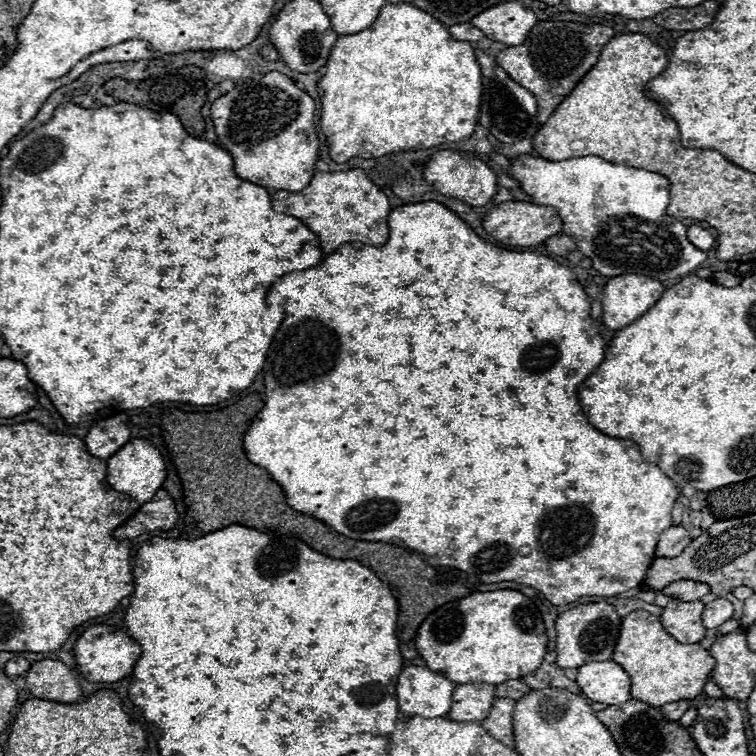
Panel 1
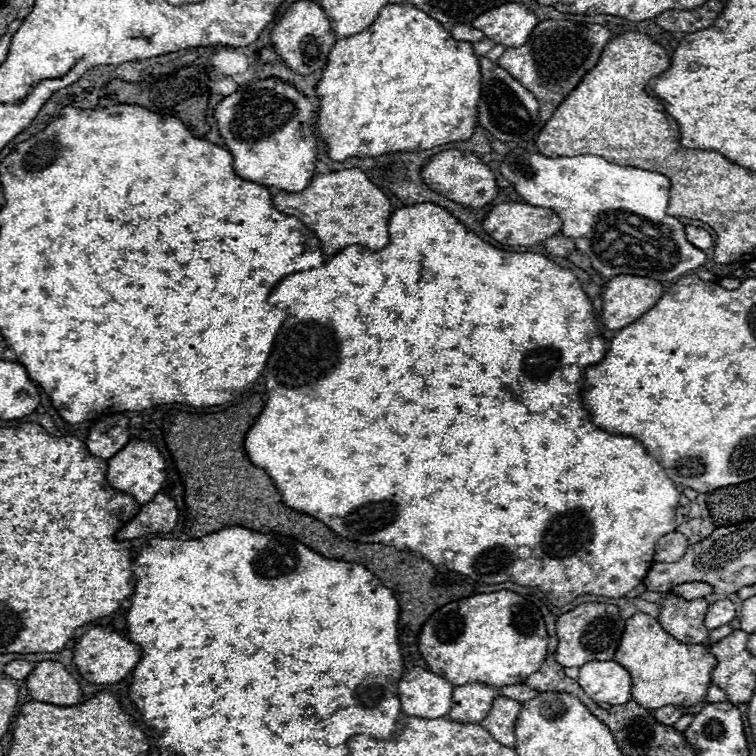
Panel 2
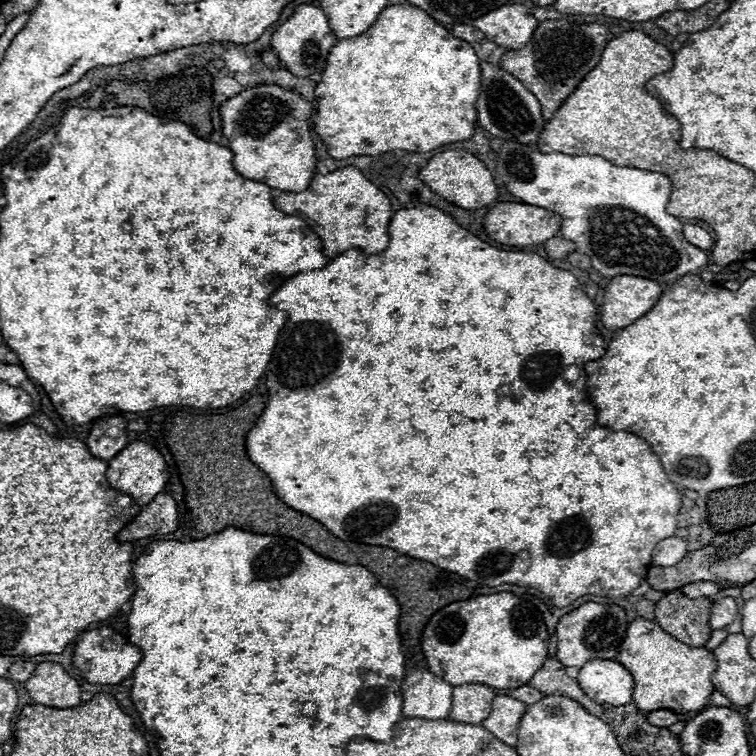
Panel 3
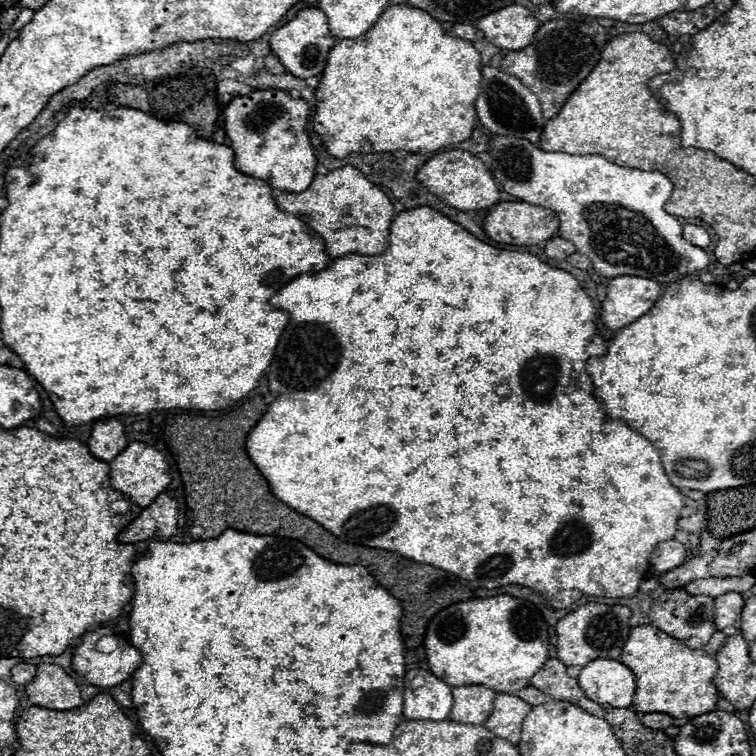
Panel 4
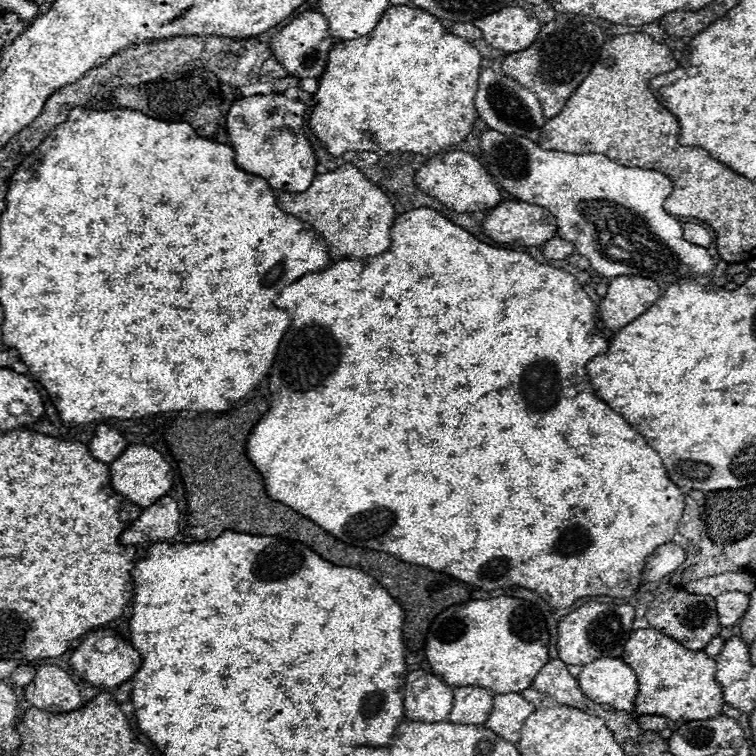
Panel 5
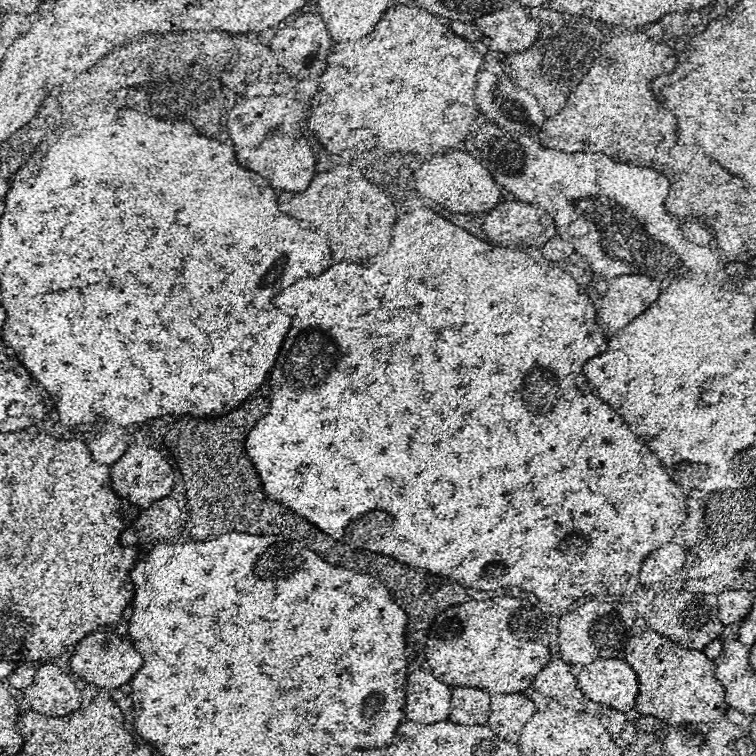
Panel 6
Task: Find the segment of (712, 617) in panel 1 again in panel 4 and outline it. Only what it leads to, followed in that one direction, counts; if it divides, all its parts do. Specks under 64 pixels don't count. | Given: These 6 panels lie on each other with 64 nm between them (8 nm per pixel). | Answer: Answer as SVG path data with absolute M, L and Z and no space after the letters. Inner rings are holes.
M728 592L728 594L722 594L722 596L714 598L714 622L716 622L716 628L722 630L722 628L734 624L736 618L740 616L742 608L744 608L744 602L746 600L738 592Z

